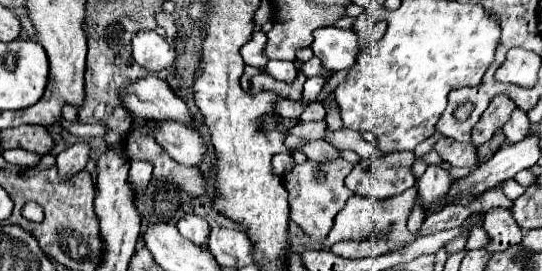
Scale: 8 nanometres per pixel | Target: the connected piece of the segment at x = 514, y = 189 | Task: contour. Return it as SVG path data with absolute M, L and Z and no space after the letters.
M506 180L504 182L504 186L502 186L502 192L510 198L510 200L516 200L516 198L520 198L522 194L524 194L524 186L520 186L516 180Z

